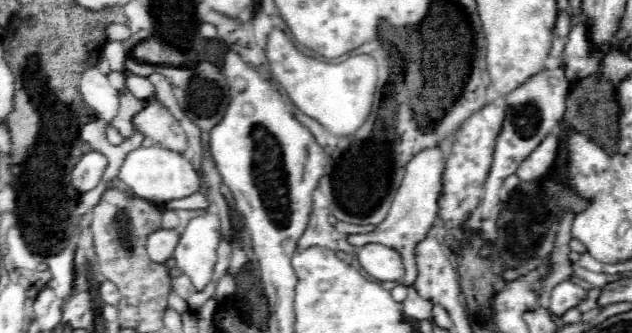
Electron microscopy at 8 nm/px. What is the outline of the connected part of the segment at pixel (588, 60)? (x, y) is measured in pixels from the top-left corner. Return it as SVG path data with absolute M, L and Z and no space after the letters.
M577 23L569 31L567 45L563 51L563 63L565 63L565 77L569 81L585 79L599 71L601 53L591 53L591 43L585 33L585 23Z

